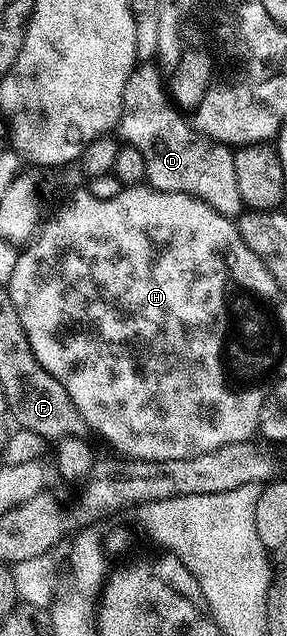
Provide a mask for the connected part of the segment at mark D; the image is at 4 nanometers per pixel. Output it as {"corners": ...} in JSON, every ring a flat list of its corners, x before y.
{"corners":[[149,62,138,65,130,74,125,84,125,91,122,93,122,114,117,127,120,137,143,155,146,168,145,180,151,189,179,191,182,194,193,195,227,218,238,219,244,209,244,204,241,200,241,192,238,191,237,172,233,165,235,156,232,149,204,137,190,124,188,119,186,121,171,102,163,88,161,78,163,79,163,76,158,67]]}

